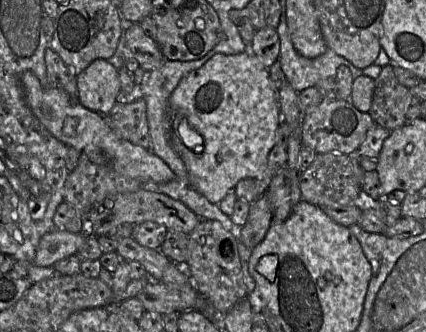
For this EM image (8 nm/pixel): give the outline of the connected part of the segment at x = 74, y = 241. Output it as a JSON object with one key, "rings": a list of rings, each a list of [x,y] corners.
{"rings":[[[58,229],[44,234],[37,246],[32,264],[40,267],[54,267],[56,262],[76,255],[86,236],[83,232],[71,233]]]}

